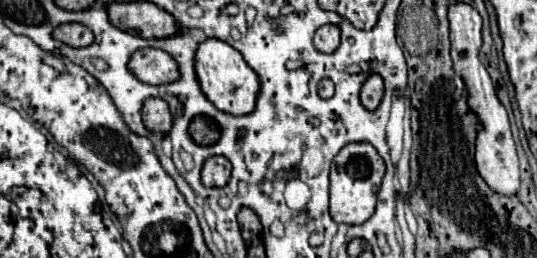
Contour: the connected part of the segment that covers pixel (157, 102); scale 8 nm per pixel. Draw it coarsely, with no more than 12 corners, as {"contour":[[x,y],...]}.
{"contour":[[160,98],[144,100],[142,120],[150,132],[172,128],[168,104]]}

